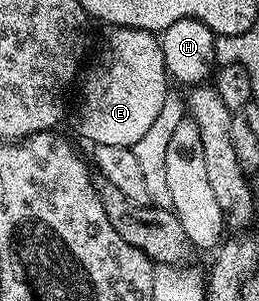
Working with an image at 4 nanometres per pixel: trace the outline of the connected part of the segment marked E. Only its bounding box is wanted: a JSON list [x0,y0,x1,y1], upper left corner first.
[75,26,169,147]

